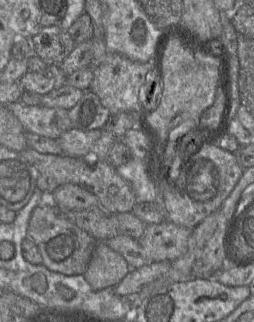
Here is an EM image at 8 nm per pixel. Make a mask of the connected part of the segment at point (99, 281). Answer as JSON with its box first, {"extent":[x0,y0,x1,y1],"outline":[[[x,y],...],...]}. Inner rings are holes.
{"extent":[83,241,130,290],"outline":[[[99,241],[83,275],[93,290],[102,290],[115,287],[130,269],[121,254],[111,249],[104,241]]]}

